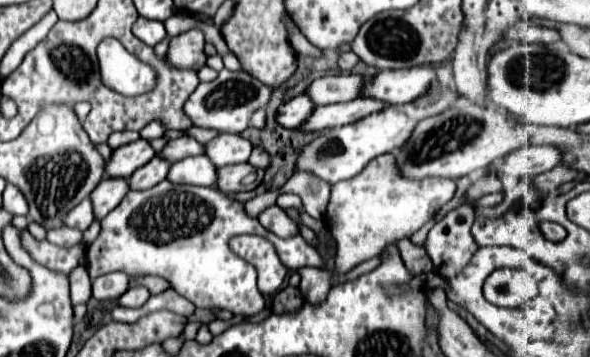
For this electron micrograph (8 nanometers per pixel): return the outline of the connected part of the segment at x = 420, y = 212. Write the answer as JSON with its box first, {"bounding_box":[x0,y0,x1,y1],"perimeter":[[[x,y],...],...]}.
{"bounding_box":[301,154,455,306],"perimeter":[[[383,154],[365,166],[357,178],[341,180],[331,190],[331,200],[325,212],[325,226],[336,241],[335,270],[301,268],[301,292],[315,298],[315,306],[327,298],[331,278],[345,274],[363,260],[379,256],[381,250],[395,240],[411,238],[425,222],[429,222],[455,194],[455,182],[449,178],[413,180],[399,174],[393,154]]]}

